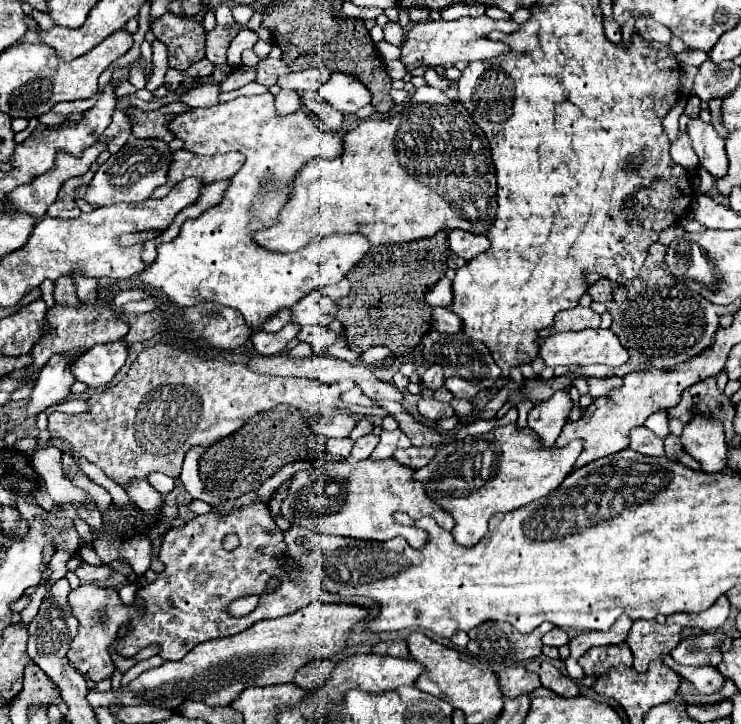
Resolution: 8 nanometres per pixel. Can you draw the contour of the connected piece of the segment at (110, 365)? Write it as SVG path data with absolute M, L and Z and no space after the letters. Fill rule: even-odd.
M109 343L109 347L93 347L93 351L81 355L81 359L73 365L73 375L87 387L107 385L123 367L125 359L127 347L123 343Z

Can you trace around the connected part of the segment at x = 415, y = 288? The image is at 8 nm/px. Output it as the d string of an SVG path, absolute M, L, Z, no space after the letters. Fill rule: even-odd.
M439 231L433 239L417 239L393 247L371 247L347 273L351 281L349 295L337 301L337 319L343 323L347 345L355 353L363 353L373 345L385 345L393 353L417 347L431 329L431 307L425 305L425 293L443 279L451 255L445 231ZM371 305L385 309L385 319L381 323L373 323L367 317Z

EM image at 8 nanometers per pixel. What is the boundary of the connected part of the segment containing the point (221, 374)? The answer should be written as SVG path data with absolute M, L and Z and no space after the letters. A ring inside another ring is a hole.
M153 345L139 353L115 387L93 393L87 399L89 411L79 415L53 411L49 415L49 433L53 439L67 441L75 455L97 465L121 487L129 485L129 481L147 479L149 473L157 471L177 479L189 449L197 445L211 447L219 439L225 439L225 435L237 433L251 417L281 403L305 413L317 435L347 437L357 422L352 415L341 411L337 402L343 389L357 384L350 377L339 381L342 389L325 389L325 384L332 383L263 375L243 363L205 359L173 345Z

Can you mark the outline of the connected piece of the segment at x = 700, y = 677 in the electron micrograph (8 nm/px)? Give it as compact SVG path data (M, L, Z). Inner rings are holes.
M665 659L665 663L673 667L675 673L691 681L701 693L715 693L725 681L725 677L721 677L721 673L715 667L687 667L687 665L673 663L673 659Z

